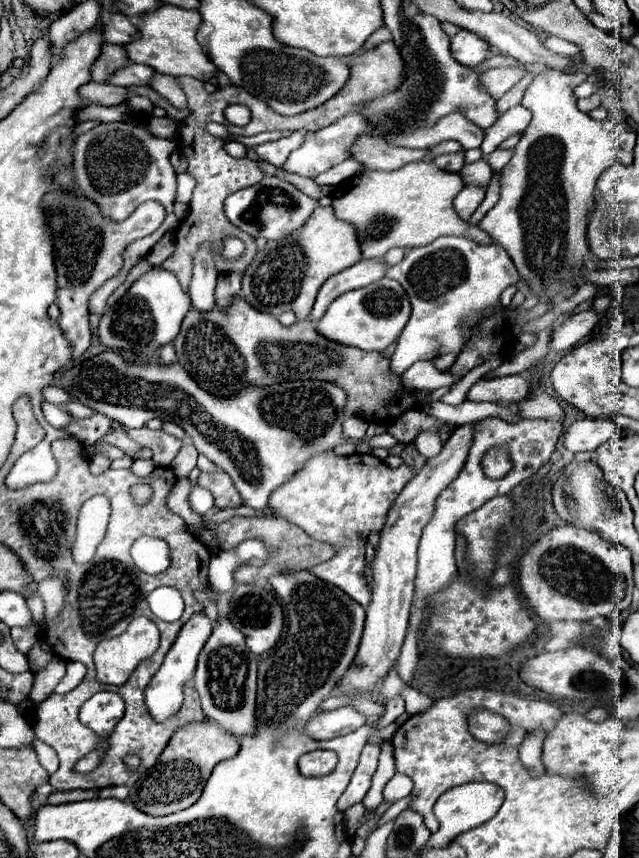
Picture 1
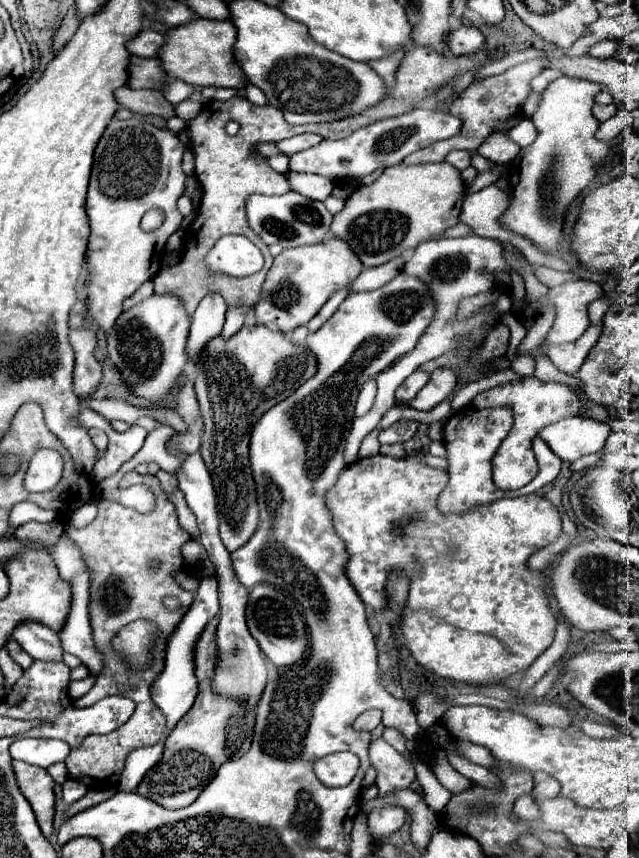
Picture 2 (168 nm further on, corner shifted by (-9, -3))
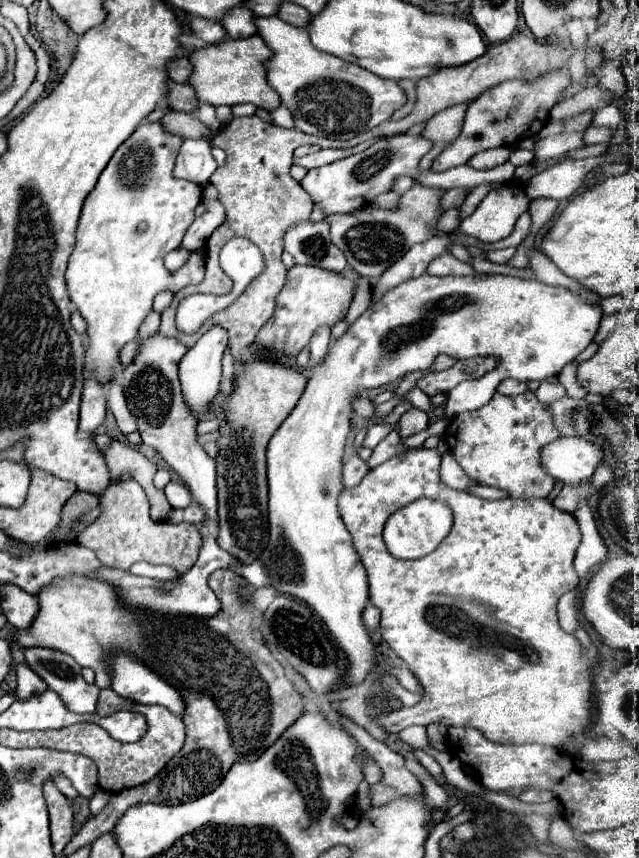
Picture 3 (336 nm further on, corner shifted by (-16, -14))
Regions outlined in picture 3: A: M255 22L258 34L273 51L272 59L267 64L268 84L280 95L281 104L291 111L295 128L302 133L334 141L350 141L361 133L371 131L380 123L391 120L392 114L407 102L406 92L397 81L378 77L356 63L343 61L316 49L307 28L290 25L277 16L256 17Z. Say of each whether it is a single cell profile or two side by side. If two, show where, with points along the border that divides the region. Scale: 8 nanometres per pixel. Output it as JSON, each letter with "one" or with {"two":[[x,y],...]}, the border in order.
{"A":"one"}

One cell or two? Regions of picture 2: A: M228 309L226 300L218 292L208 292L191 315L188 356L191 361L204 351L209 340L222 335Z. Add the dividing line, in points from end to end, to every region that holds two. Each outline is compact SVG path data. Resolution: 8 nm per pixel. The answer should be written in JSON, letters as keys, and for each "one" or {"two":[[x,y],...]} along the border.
{"A":"one"}

